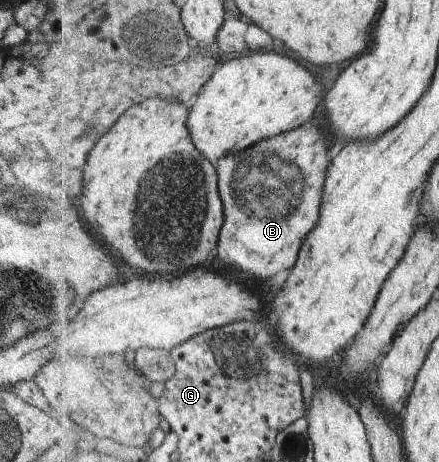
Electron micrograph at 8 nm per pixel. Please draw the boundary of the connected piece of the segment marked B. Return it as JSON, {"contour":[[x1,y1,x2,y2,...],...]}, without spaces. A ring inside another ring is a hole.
{"contour":[[310,122,221,158,216,168,219,193,225,210,225,225,221,230,216,254,228,268,240,272,243,281,268,280,280,270,292,269,296,264,305,238,313,232,320,220,325,182,332,161,328,156,326,134]]}

